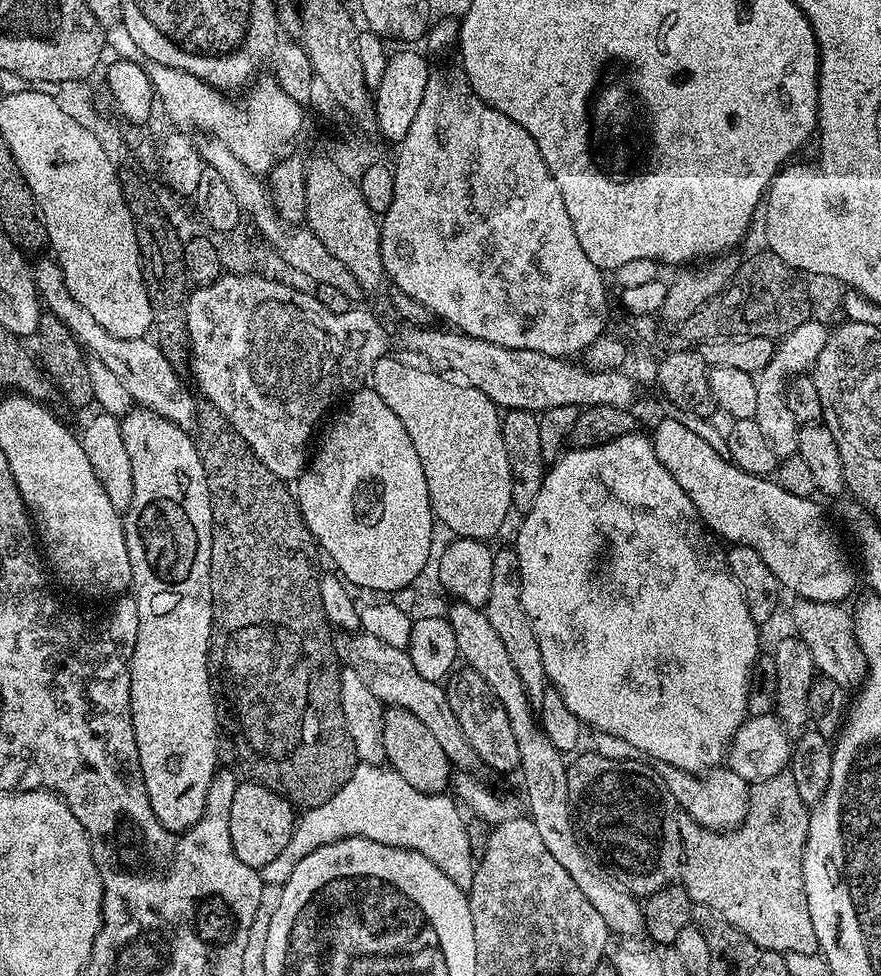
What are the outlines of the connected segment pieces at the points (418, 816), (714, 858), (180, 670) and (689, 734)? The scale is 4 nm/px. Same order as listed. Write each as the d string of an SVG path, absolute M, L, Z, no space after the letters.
M357 763L346 786L342 786L342 790L338 790L330 802L309 808L299 817L286 850L259 869L260 878L265 884L282 886L290 878L294 866L318 850L318 846L357 836L382 842L386 846L414 850L430 858L430 862L434 862L434 866L438 866L438 870L442 870L450 882L466 890L472 885L477 861L472 859L468 824L460 810L461 805L451 795L435 796L414 790L414 786L410 786L410 782L406 782L406 778L399 776L393 768Z
M595 750L583 752L575 757L576 761L568 764L566 774L572 818L577 833L590 849L591 855L630 895L647 898L660 888L680 885L688 891L693 904L710 906L710 910L730 922L730 926L746 934L750 942L766 950L781 954L820 952L818 934L814 934L814 922L810 922L810 906L806 902L802 874L810 808L798 795L798 786L794 786L791 771L785 770L774 774L774 778L753 783L748 794L746 818L737 828L717 832L694 822L694 818L690 818L690 814L678 806L674 794L670 794L666 782L651 763L640 758L602 758L602 754Z
M139 406L133 407L129 410L120 420L120 429L122 430L122 442L126 442L126 454L130 454L130 470L134 474L134 498L130 502L127 512L123 513L122 519L124 521L124 537L126 538L126 550L130 554L130 566L132 567L132 586L130 595L136 599L138 606L138 638L134 646L134 654L132 655L132 663L130 664L130 706L132 707L132 725L134 726L134 738L138 746L138 758L140 759L140 769L142 770L142 778L144 785L148 791L150 798L150 806L154 810L154 814L158 818L158 822L167 832L185 832L186 829L194 827L197 822L202 818L202 814L206 810L206 798L208 791L212 785L212 780L215 778L218 771L217 754L219 742L222 739L222 732L220 732L220 720L216 717L216 700L218 704L218 696L214 691L214 676L210 671L210 653L212 651L212 507L210 506L210 490L208 489L208 475L204 469L204 460L200 456L200 450L195 439L192 440L188 437L189 433L183 428L179 428L174 422L170 422L166 418L162 418L158 414L154 414L148 408L141 408Z
M635 431L602 446L572 448L545 471L542 490L538 490L534 506L523 513L524 525L517 530L514 543L522 582L522 606L538 638L538 650L542 650L542 666L546 666L549 685L561 695L581 725L588 727L589 724L596 732L614 734L614 738L630 742L637 753L652 756L648 758L653 761L662 760L687 772L704 774L725 763L734 734L748 716L748 683L756 658L762 652L760 636L756 633L759 631L754 618L750 618L744 591L728 568L728 557L721 541L715 532L708 531L694 502L686 498L686 490L682 490L682 486L670 478L666 466L658 462L651 439L640 435Z

